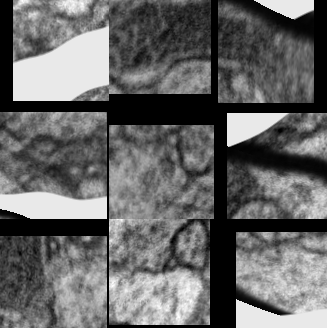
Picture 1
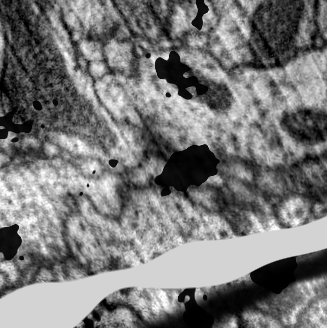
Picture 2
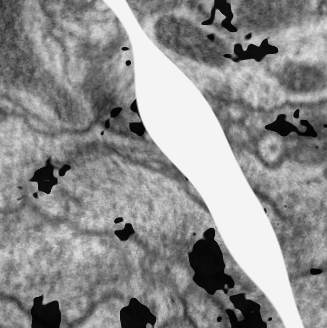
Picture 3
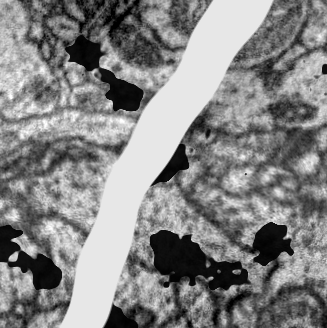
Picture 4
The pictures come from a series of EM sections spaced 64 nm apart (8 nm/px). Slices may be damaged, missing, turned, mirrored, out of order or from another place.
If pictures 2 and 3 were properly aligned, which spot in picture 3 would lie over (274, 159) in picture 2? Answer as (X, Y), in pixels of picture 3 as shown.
(259, 103)

